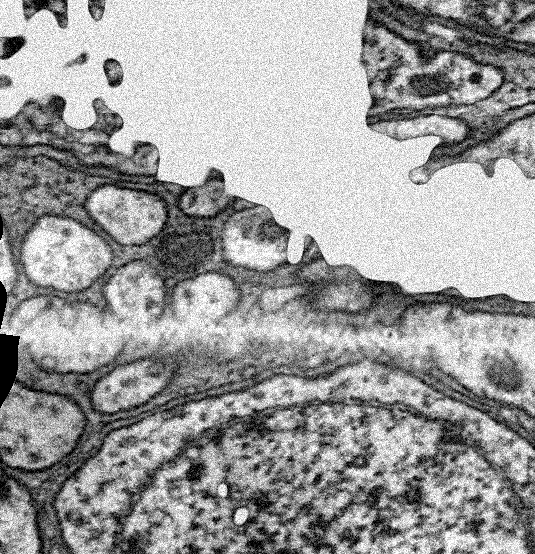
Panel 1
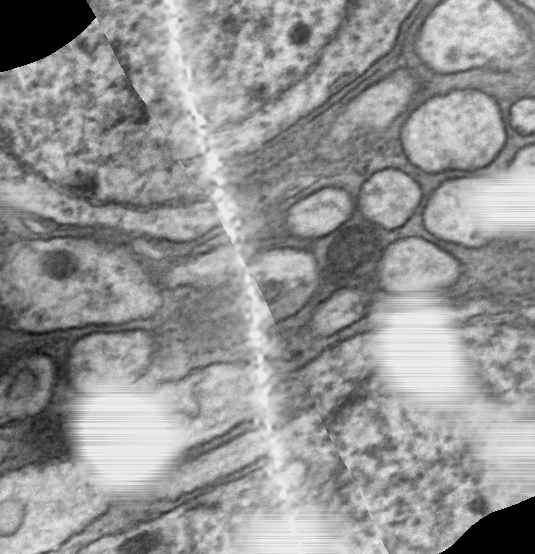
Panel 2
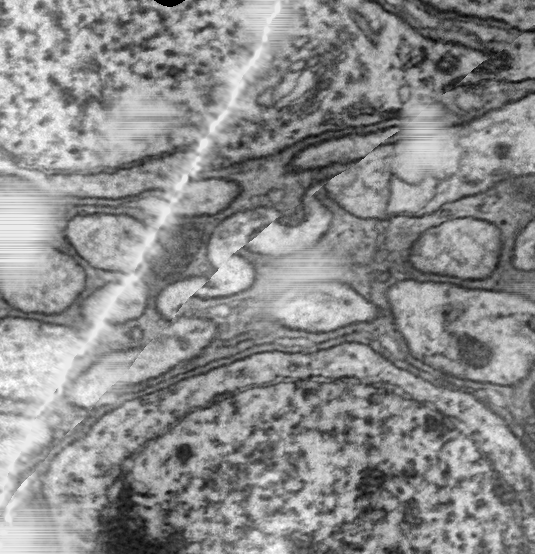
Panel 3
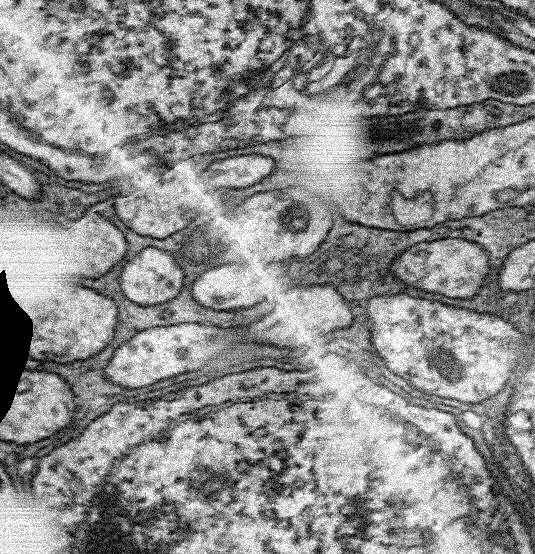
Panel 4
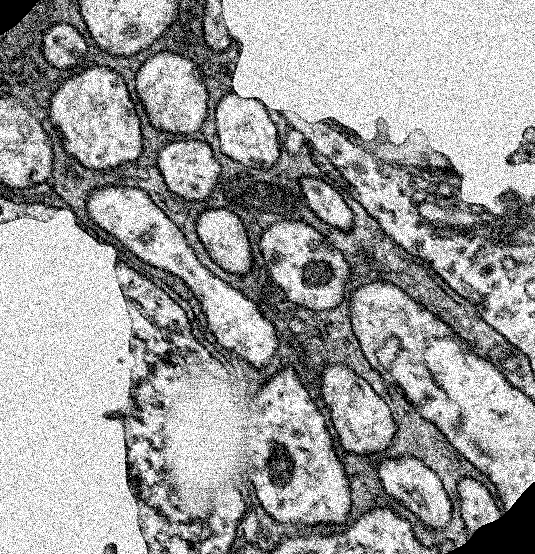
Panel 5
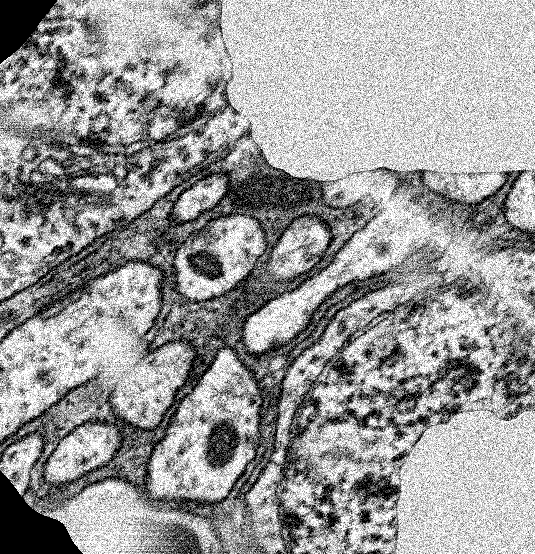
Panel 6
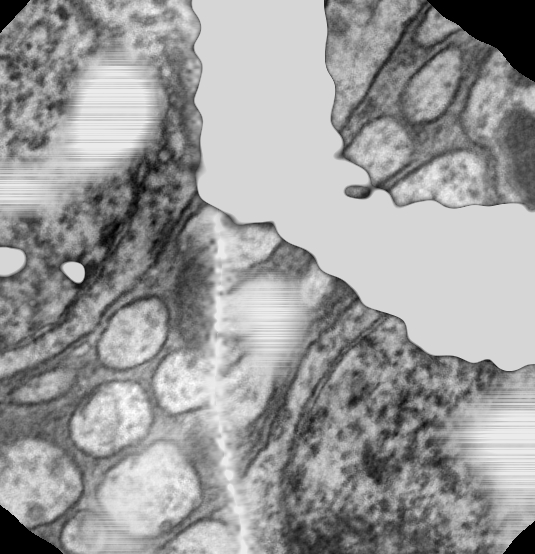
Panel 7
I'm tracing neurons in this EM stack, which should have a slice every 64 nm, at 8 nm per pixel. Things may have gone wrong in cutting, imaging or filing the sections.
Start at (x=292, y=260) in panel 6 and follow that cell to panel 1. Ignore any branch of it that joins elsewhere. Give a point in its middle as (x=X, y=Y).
(x=199, y=300)

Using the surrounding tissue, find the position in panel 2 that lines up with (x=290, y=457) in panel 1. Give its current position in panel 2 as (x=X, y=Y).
(x=210, y=75)

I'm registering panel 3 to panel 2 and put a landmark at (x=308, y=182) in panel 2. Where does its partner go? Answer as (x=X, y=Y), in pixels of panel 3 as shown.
(x=216, y=309)

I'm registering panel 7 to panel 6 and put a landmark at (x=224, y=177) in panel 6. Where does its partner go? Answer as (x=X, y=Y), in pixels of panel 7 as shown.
(x=174, y=259)

